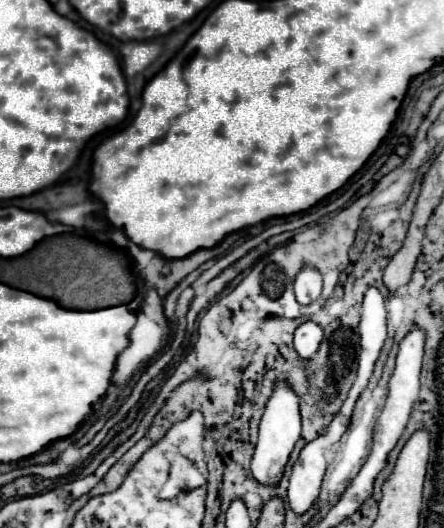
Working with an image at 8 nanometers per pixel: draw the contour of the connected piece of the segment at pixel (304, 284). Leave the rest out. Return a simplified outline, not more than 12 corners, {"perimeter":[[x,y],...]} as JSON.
{"perimeter":[[305,265],[295,277],[295,297],[301,305],[321,295],[323,279]]}

